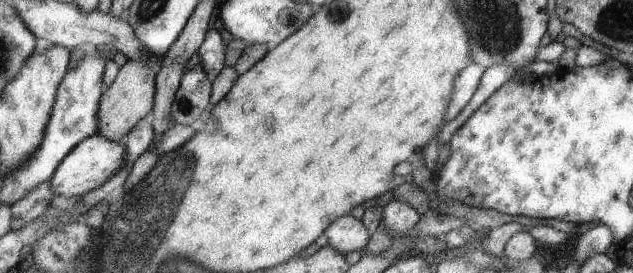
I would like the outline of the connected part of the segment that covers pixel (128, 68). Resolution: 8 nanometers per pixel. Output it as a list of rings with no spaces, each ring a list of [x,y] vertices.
[[[145,60],[127,61],[120,66],[111,86],[105,87],[98,116],[98,134],[114,141],[120,141],[128,132],[154,108],[157,98],[158,68]]]

